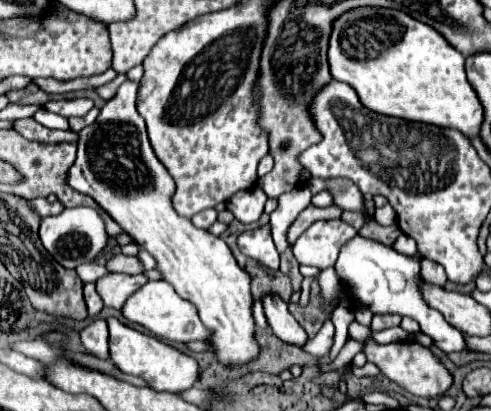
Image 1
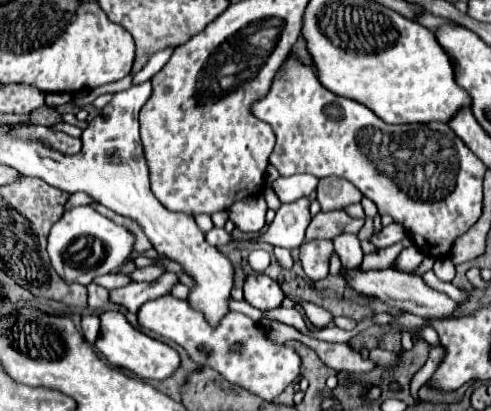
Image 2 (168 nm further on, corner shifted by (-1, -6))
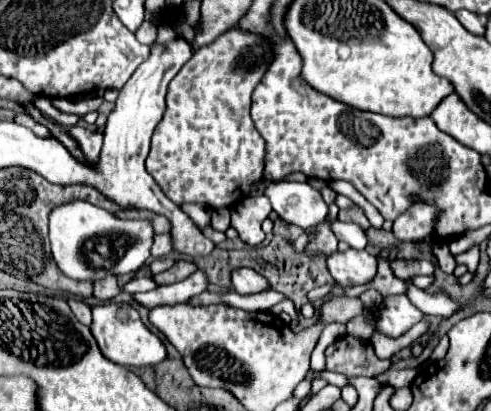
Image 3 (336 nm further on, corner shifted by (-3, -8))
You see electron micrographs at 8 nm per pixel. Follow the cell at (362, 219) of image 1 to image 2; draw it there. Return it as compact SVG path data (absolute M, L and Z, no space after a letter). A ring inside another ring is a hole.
M393 222L393 224L385 226L379 234L373 234L371 244L377 246L377 248L385 248L385 246L391 246L391 244L403 240L403 238L405 238L405 228L397 222Z

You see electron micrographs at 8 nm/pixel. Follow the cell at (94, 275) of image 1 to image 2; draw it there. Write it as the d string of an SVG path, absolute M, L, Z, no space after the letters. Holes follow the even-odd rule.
M105 274L105 276L97 276L93 282L97 282L99 286L103 286L103 288L107 288L107 290L113 290L113 288L121 288L121 286L125 286L127 282L131 282L125 274Z

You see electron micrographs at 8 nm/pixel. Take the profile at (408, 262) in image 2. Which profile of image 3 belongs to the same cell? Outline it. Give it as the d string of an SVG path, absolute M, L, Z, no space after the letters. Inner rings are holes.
M407 282L407 286L409 286L409 292L407 292L409 300L411 300L419 310L423 310L425 314L435 314L435 316L449 318L449 316L453 316L455 312L459 312L459 310L465 308L463 304L451 300L447 294L427 294L425 290L415 288L411 282Z

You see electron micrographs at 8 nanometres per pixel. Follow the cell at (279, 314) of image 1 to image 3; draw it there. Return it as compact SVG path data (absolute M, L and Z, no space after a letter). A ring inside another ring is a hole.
M239 268L231 272L231 284L239 294L255 294L267 290L267 280L251 268Z

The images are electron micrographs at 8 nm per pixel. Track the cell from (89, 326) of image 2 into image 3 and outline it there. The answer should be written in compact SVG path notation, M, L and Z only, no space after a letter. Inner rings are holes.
M69 298L67 302L69 302L69 306L71 306L73 314L77 316L77 320L79 320L81 324L89 326L89 324L91 324L91 308L89 308L85 302L81 302L81 300L75 300L75 298Z

